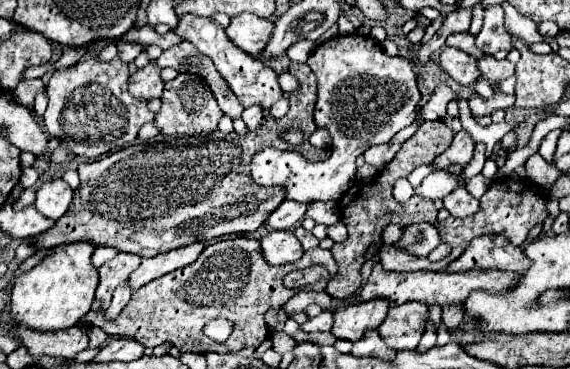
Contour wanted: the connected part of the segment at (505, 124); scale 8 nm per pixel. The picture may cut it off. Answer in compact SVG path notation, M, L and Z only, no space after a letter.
M459 99L457 102L460 113L459 120L461 120L463 128L473 136L475 142L483 142L483 144L487 146L487 150L485 150L485 152L487 152L487 158L491 156L495 144L497 144L507 132L515 130L519 124L525 122L525 120L503 120L503 122L499 122L499 124L491 124L491 126L483 128L483 126L479 126L479 124L475 122L475 118L471 116L468 101L465 99Z

